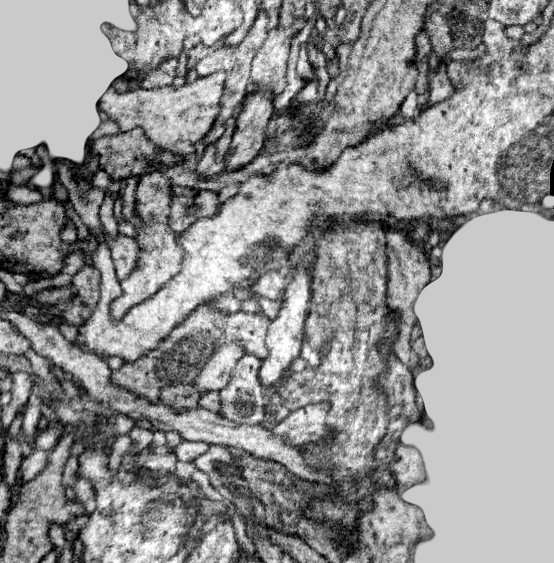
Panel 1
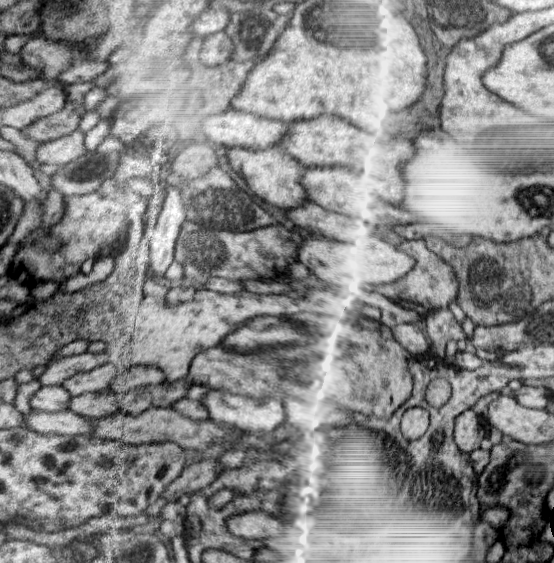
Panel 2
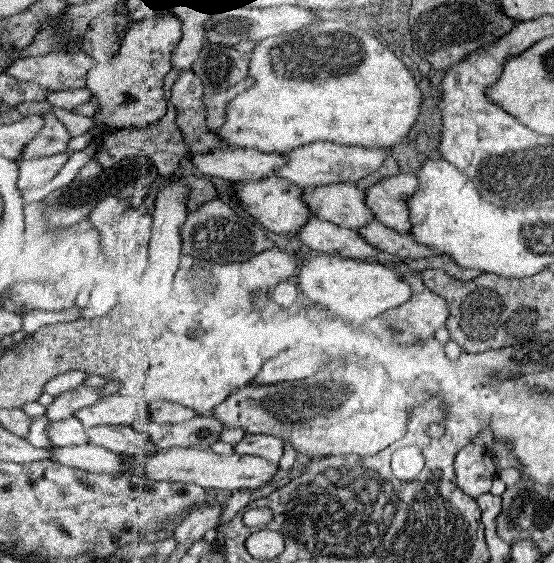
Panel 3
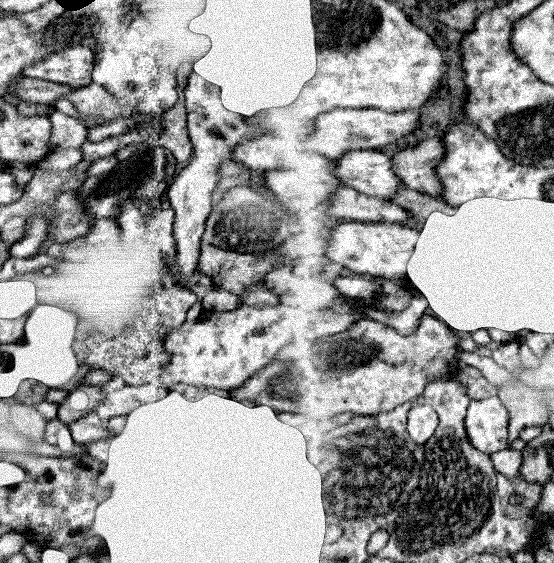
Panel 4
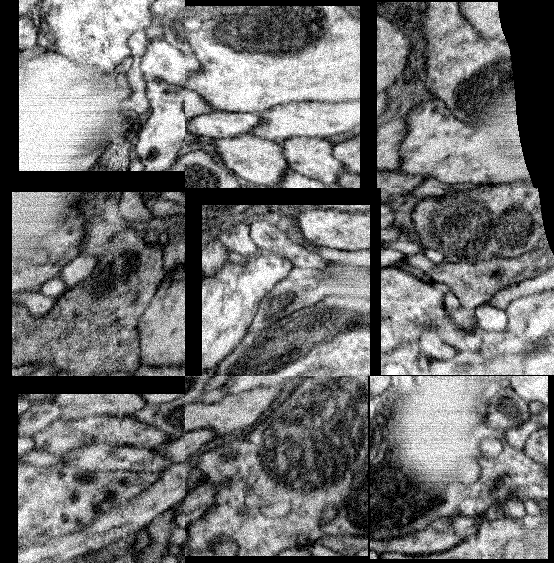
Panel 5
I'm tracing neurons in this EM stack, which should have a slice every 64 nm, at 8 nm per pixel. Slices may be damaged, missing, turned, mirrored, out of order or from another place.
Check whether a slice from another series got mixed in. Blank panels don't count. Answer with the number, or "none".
1

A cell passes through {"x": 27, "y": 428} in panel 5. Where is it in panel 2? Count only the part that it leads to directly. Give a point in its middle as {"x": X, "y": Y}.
{"x": 57, "y": 373}

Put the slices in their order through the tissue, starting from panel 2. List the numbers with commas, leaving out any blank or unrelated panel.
2, 3, 4, 5

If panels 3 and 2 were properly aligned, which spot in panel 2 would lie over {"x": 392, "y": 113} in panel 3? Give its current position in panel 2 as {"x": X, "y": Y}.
{"x": 410, "y": 82}

